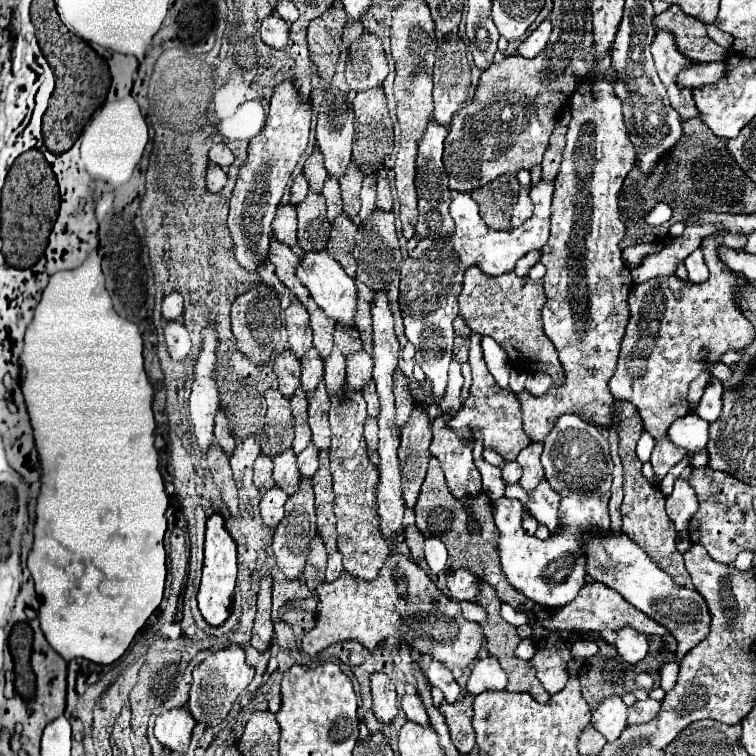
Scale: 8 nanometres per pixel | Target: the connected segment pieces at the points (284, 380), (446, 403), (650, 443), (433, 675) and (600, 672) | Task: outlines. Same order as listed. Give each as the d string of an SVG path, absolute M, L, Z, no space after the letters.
M283 350L275 362L273 362L273 370L279 378L279 390L285 394L291 394L301 386L299 378L301 378L301 364L299 360L289 352L289 350Z
M453 362L449 366L449 382L445 388L443 400L439 400L439 406L445 414L455 414L461 408L461 388L463 388L463 376L459 362Z
M643 432L641 438L639 438L639 444L637 444L637 456L639 456L641 462L649 460L653 446L655 446L655 440L651 436L647 436L647 432Z
M431 662L429 672L427 672L427 680L429 680L429 686L439 688L445 694L445 700L449 704L453 704L459 698L459 694L461 694L461 688L455 682L453 674L445 666L441 666L439 662Z
M603 638L597 644L599 644L599 652L593 658L585 660L583 668L579 670L581 692L591 710L595 710L607 696L625 696L629 692L635 692L633 678L639 672L657 674L645 670L643 662L635 666L627 664L615 652L615 646L607 644Z

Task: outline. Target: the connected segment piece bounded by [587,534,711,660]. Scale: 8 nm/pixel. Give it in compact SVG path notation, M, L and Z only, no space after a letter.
M625 534L621 536L597 536L587 548L587 574L609 588L623 594L637 610L651 616L655 622L665 626L677 640L677 658L681 660L691 648L695 648L709 634L709 612L705 600L697 590L687 590L677 586L669 574L665 574L657 564Z

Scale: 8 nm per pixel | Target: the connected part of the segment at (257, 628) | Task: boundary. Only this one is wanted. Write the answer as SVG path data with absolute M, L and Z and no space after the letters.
M271 576L261 578L261 588L257 594L257 616L251 636L251 646L257 652L269 650L273 640L273 622L271 622Z

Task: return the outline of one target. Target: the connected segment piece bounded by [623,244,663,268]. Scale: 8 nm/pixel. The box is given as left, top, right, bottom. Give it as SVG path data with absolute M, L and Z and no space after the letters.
M635 244L635 246L629 246L623 250L623 262L633 268L633 266L639 266L641 260L649 254L655 254L663 248L663 244Z

